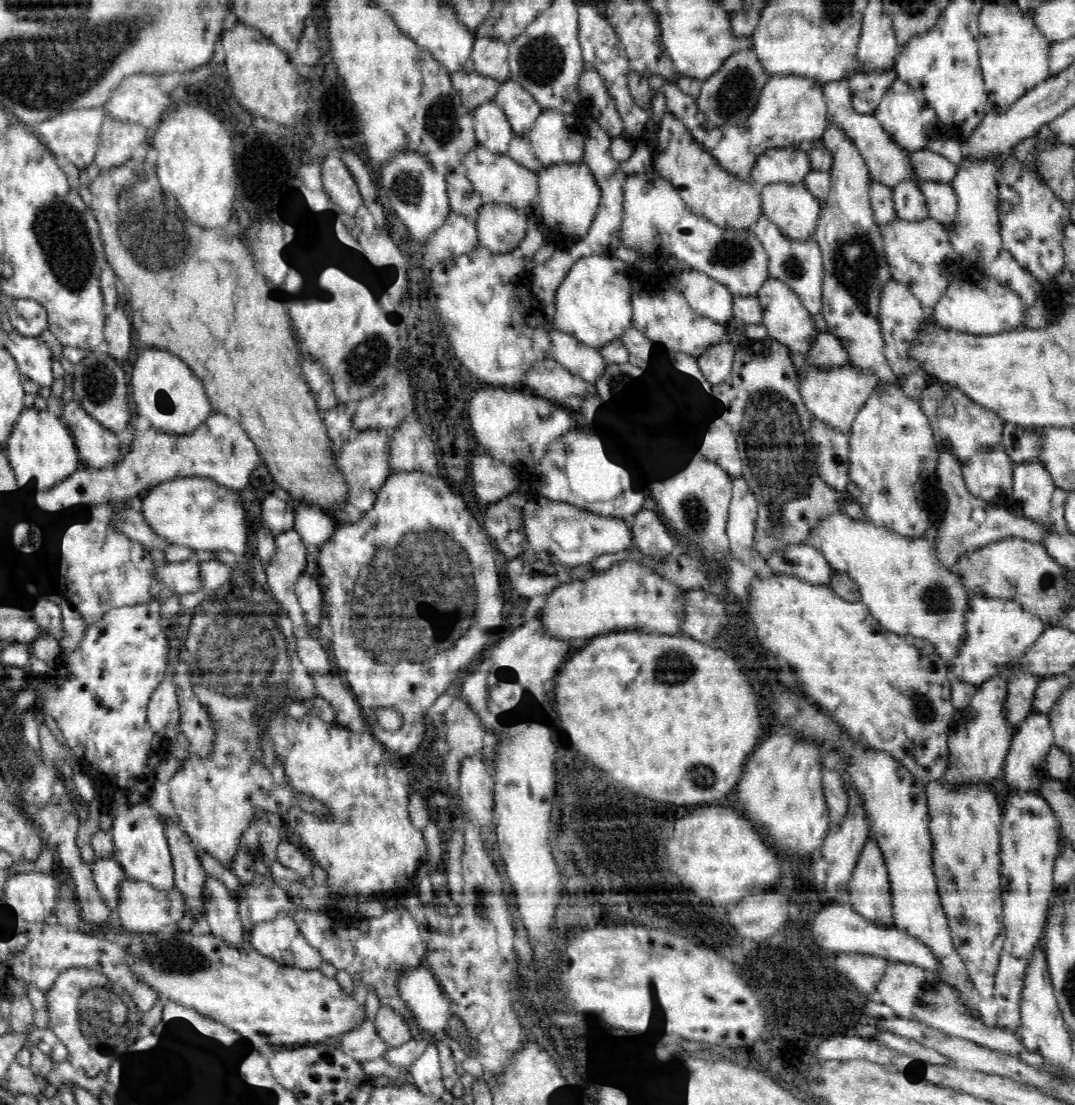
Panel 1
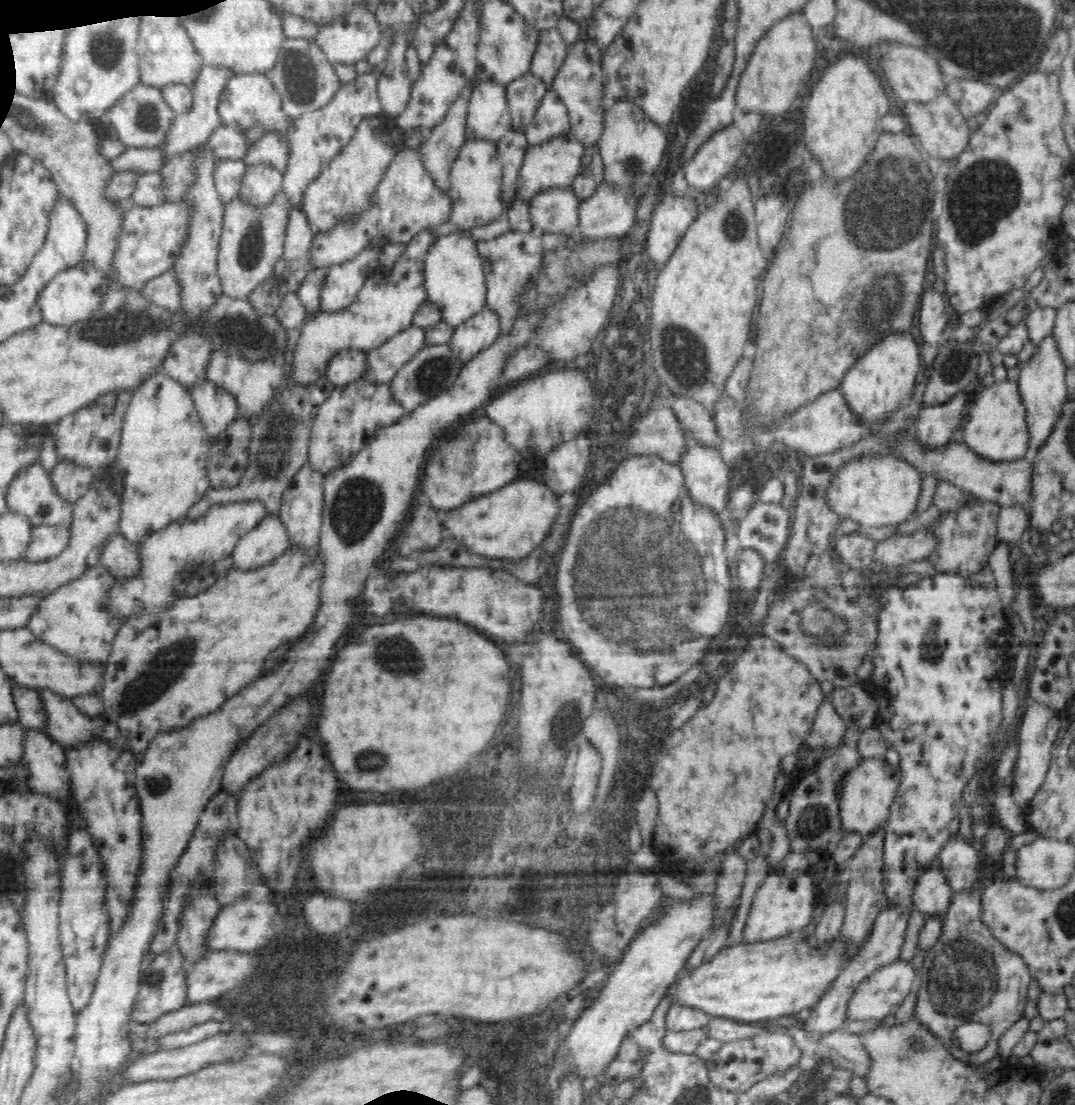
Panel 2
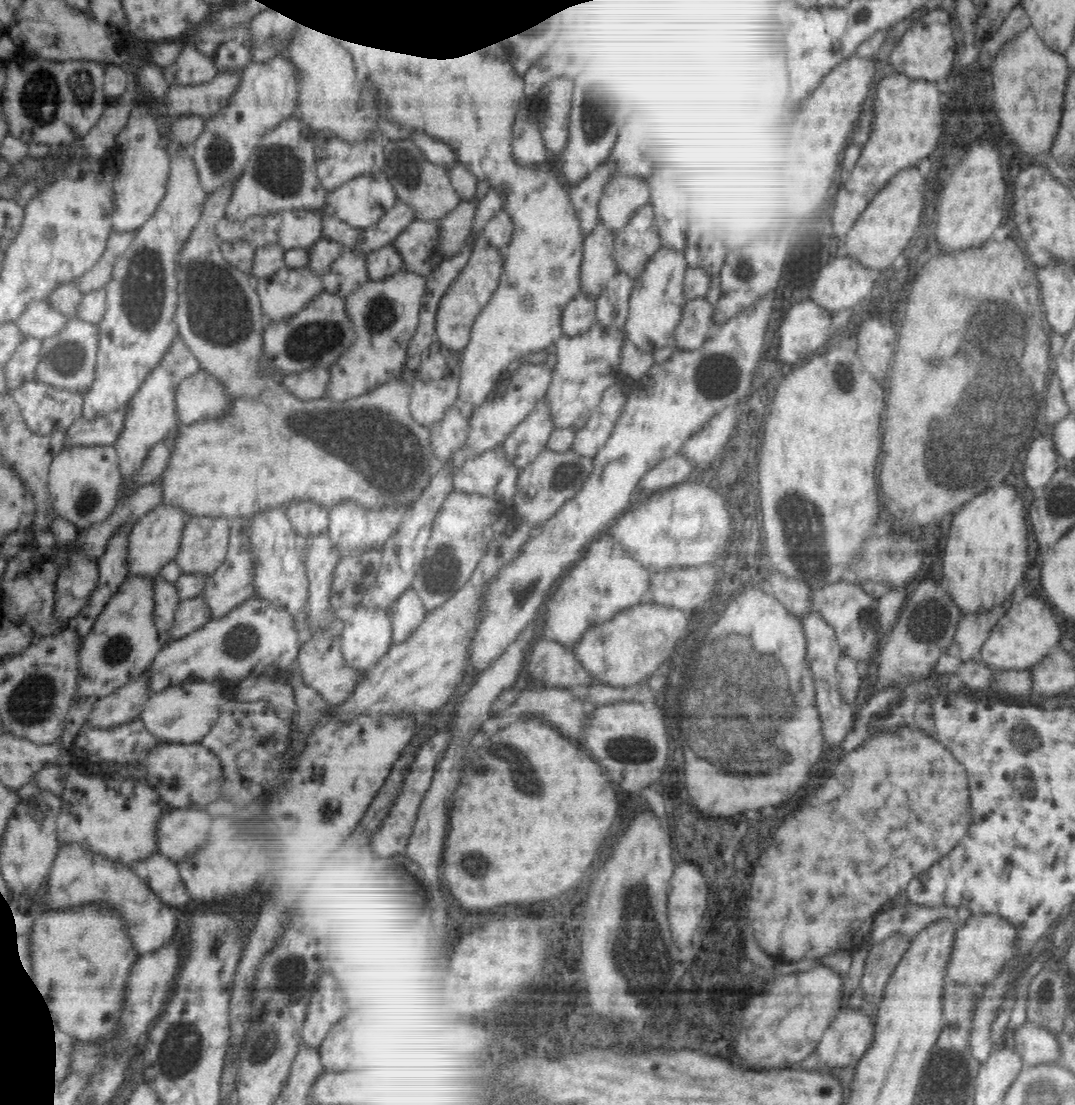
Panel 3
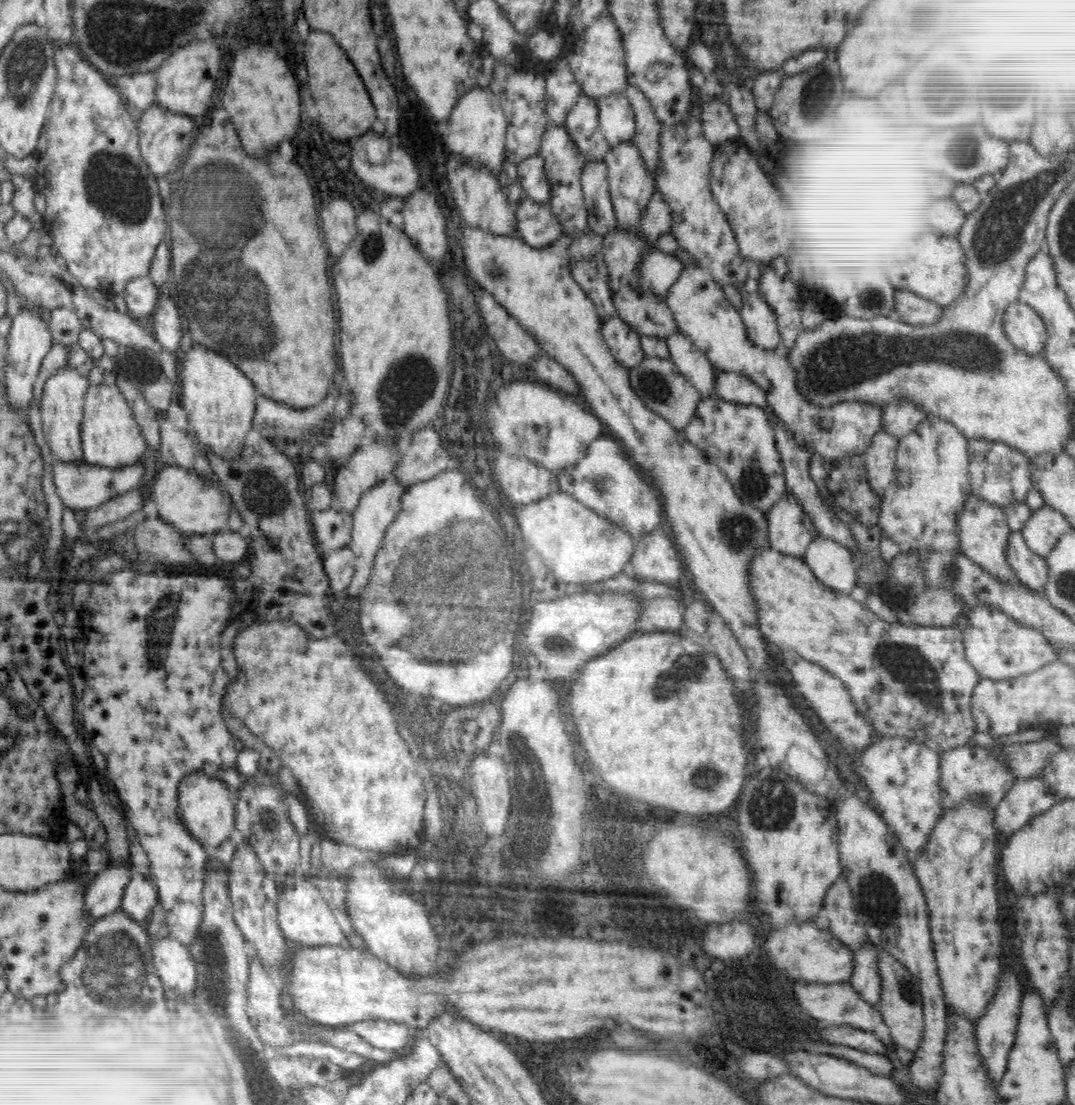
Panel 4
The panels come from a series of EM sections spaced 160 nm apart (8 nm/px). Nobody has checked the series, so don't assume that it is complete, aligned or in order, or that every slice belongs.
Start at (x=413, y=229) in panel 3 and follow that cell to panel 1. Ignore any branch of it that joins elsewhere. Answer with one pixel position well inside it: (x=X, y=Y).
(x=786, y=165)

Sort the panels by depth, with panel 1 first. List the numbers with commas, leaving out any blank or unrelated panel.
1, 2, 4, 3

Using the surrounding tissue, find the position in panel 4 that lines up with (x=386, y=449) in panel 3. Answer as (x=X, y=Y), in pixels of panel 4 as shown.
(x=819, y=373)

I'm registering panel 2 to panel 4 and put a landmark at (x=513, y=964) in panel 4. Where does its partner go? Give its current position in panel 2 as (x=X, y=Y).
(x=564, y=959)

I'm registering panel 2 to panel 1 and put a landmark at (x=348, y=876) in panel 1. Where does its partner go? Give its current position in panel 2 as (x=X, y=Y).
(x=715, y=844)

